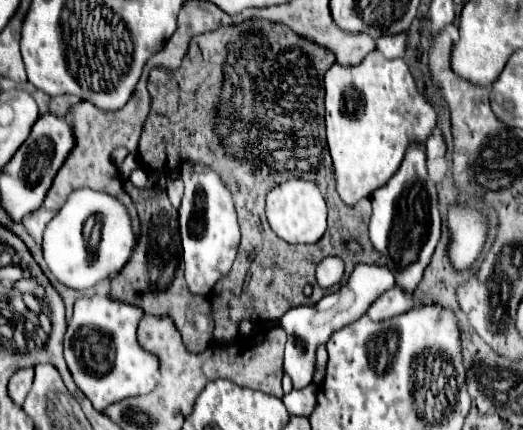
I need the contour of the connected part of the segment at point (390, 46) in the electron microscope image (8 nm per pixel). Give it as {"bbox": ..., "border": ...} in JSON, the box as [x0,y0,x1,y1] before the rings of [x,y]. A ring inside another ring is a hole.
{"bbox":[376,33,406,59],"border":[[[406,33],[400,35],[384,35],[376,41],[376,51],[380,51],[386,59],[396,59],[404,55],[404,47],[406,47]]]}

